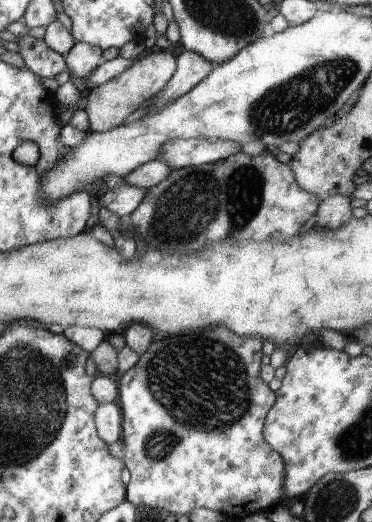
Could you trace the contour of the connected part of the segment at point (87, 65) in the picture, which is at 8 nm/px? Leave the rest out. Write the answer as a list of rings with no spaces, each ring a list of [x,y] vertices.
[[[76,42],[71,51],[64,56],[66,67],[73,77],[88,82],[91,72],[95,72],[95,68],[102,64],[103,52],[99,46]]]

